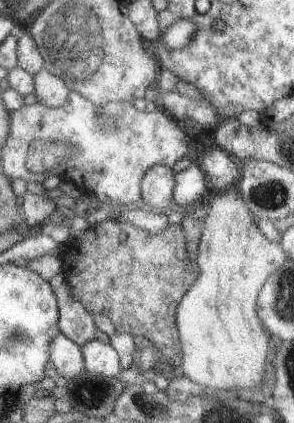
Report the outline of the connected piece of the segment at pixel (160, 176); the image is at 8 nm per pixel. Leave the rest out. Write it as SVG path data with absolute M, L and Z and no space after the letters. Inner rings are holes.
M155 165L147 169L140 184L147 210L168 212L174 207L175 175L169 165Z

